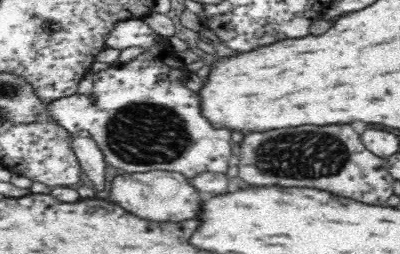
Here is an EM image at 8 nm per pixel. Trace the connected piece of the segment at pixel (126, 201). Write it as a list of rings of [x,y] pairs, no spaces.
[[[149,171],[115,173],[110,179],[107,200],[117,203],[121,208],[141,216],[141,218],[151,218],[151,220],[187,220],[193,218],[195,212],[200,207],[199,196],[203,194],[197,192],[188,181],[188,178],[175,171]]]

